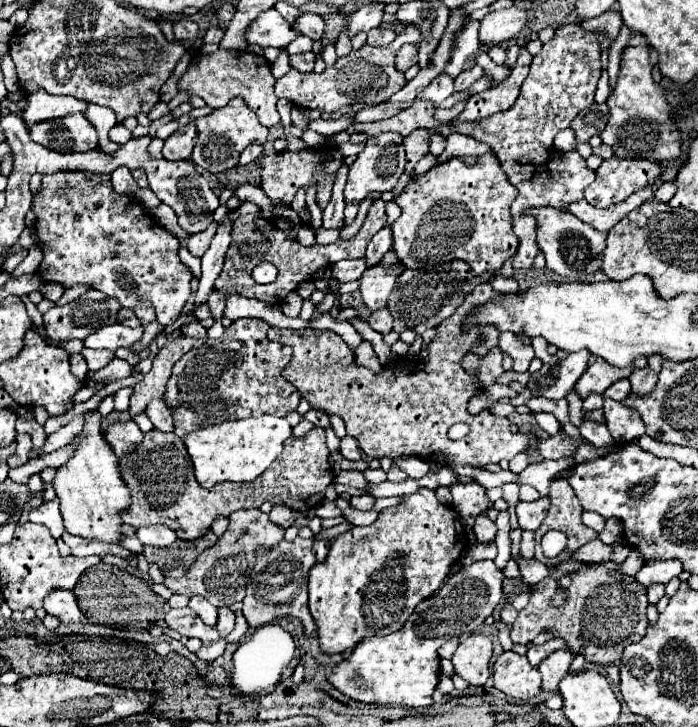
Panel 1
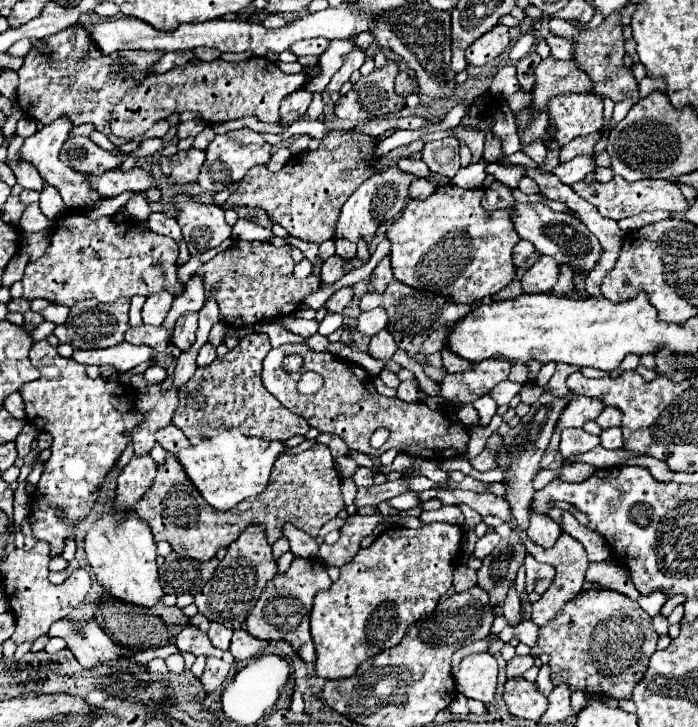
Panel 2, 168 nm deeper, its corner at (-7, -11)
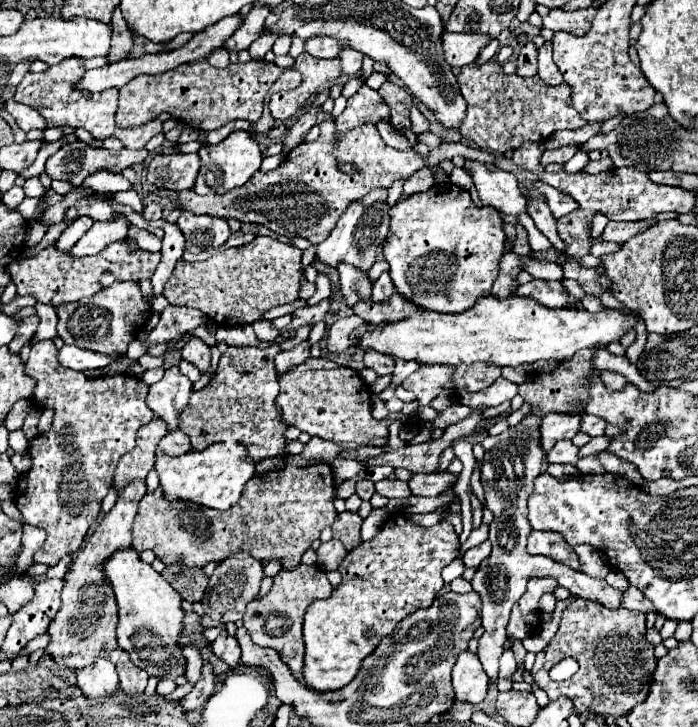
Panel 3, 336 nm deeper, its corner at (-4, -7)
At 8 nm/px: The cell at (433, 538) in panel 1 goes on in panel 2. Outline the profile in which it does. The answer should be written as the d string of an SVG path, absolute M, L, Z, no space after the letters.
M444 522L422 524L416 530L392 526L382 532L366 550L358 550L354 560L340 568L340 578L328 590L320 590L314 596L310 630L316 646L316 674L328 680L352 676L366 658L396 646L412 622L432 612L438 606L438 600L452 586L452 572L460 554L462 536L464 532L460 526Z

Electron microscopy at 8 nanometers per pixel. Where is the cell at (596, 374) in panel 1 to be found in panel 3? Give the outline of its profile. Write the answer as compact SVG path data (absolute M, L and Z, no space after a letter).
M561 414L543 416L539 426L543 452L551 450L551 442L559 442L563 438L571 440L579 432L579 426L581 426L581 416L561 416Z

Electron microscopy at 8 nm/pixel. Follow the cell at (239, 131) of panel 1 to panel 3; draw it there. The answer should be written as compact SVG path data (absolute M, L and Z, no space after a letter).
M237 130L231 132L223 142L215 144L215 146L203 146L199 150L199 158L201 158L201 168L199 168L199 176L195 182L195 192L197 194L225 194L233 188L243 186L261 166L261 150L257 140L247 134L245 130Z

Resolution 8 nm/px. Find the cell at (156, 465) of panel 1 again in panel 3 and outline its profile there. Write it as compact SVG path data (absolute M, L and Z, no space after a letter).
M313 464L305 468L285 466L277 472L255 475L245 485L239 502L225 512L213 512L213 508L201 508L197 504L169 504L165 502L165 496L161 496L161 488L157 488L139 502L139 512L133 522L133 548L137 552L153 550L167 566L185 562L183 566L187 568L203 568L209 562L223 562L231 554L245 550L261 562L279 560L283 570L293 570L301 564L301 556L311 548L311 542L319 538L321 530L333 524L337 516L333 508L333 494L333 472L327 464Z

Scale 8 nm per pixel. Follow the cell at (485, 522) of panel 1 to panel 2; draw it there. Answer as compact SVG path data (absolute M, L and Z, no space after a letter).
M488 532L486 536L482 536L478 542L476 542L476 550L474 550L474 556L476 558L486 558L496 546L498 546L498 542L500 542L500 536L496 534L496 532Z

